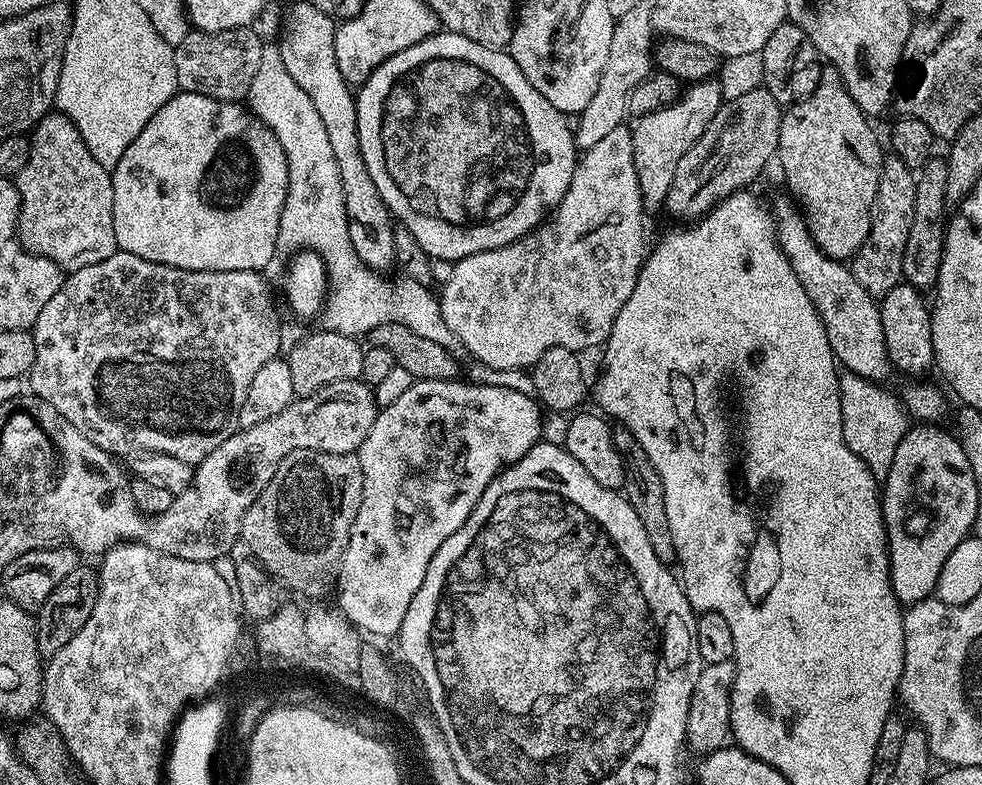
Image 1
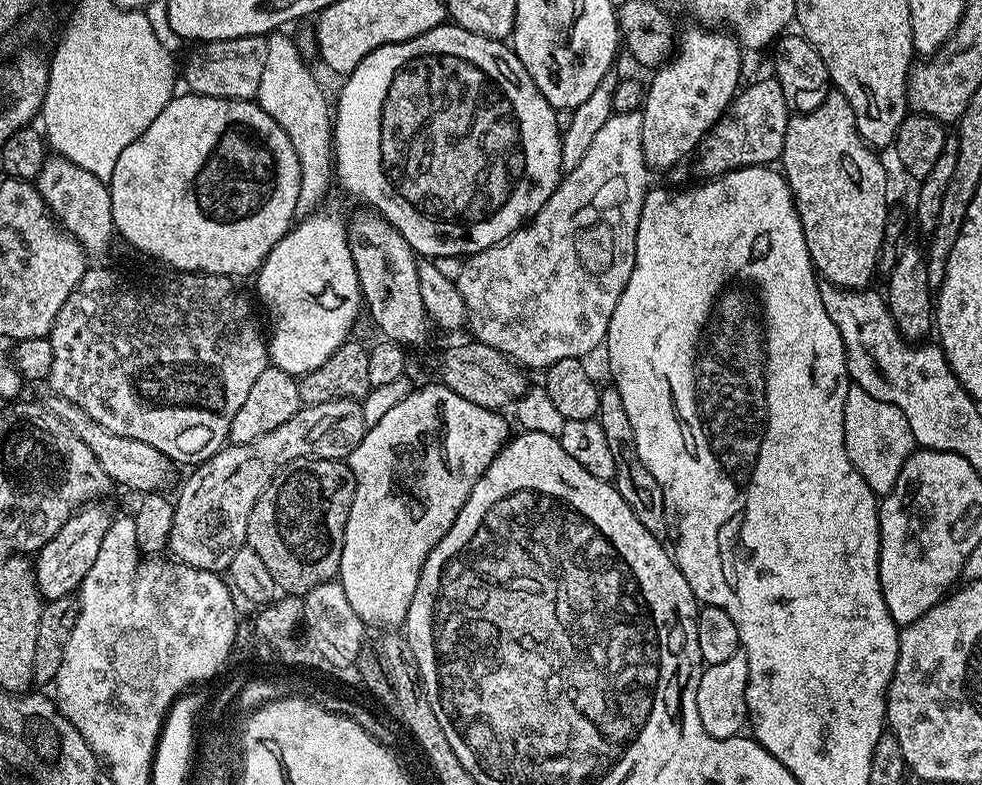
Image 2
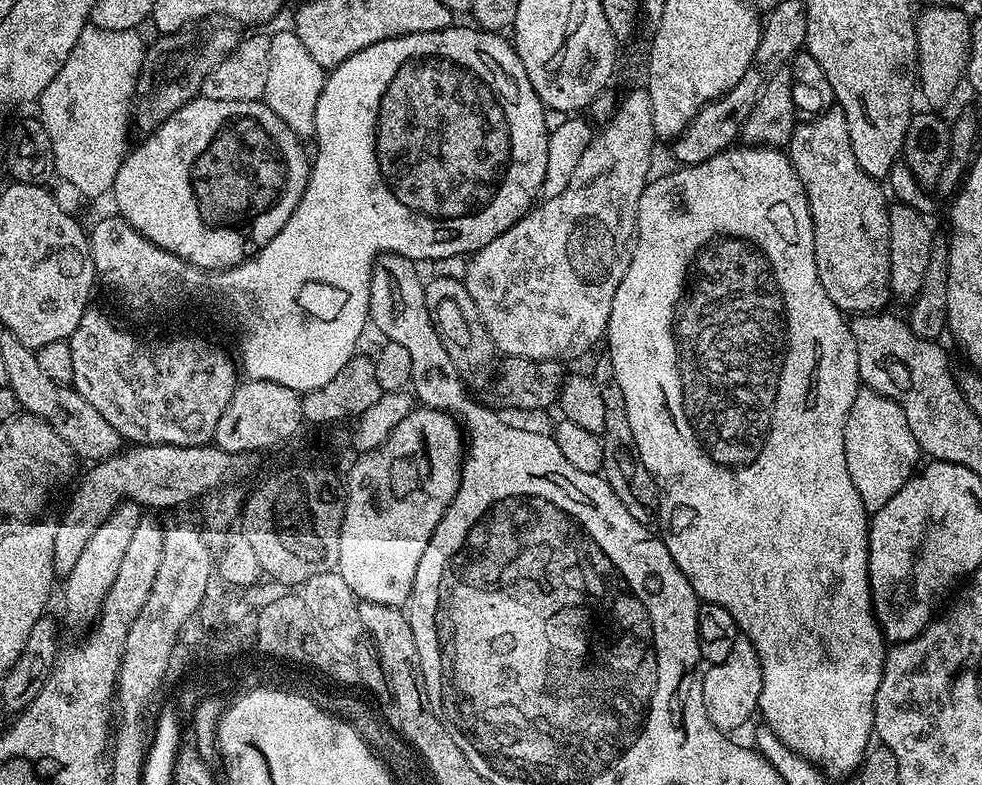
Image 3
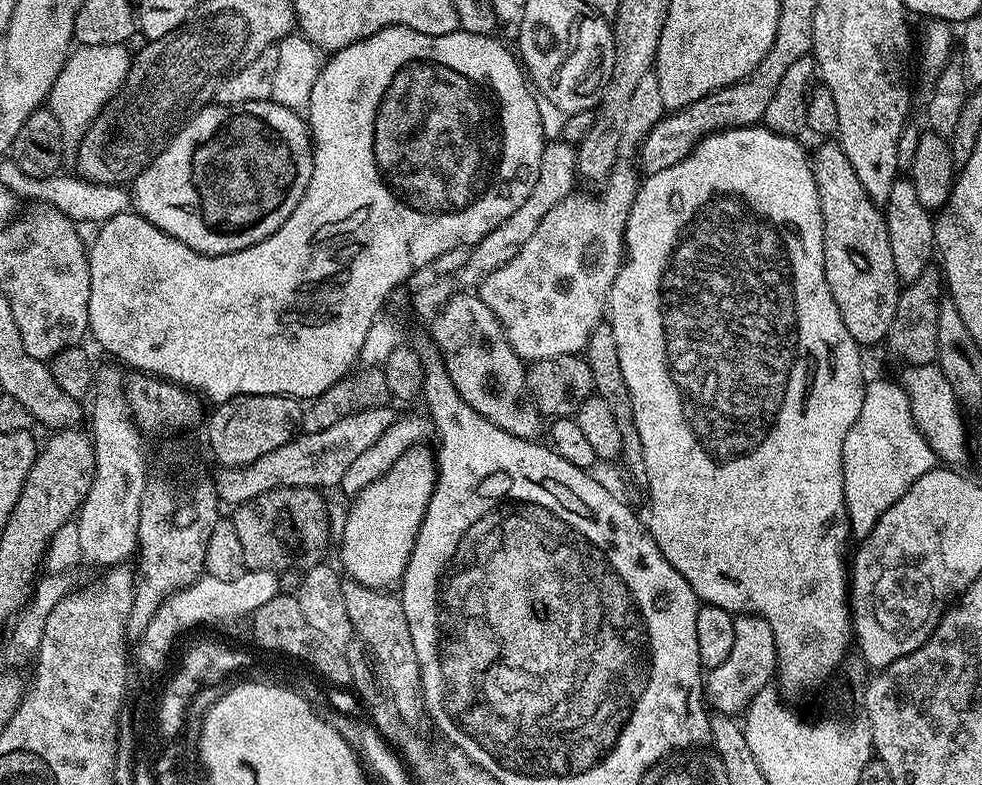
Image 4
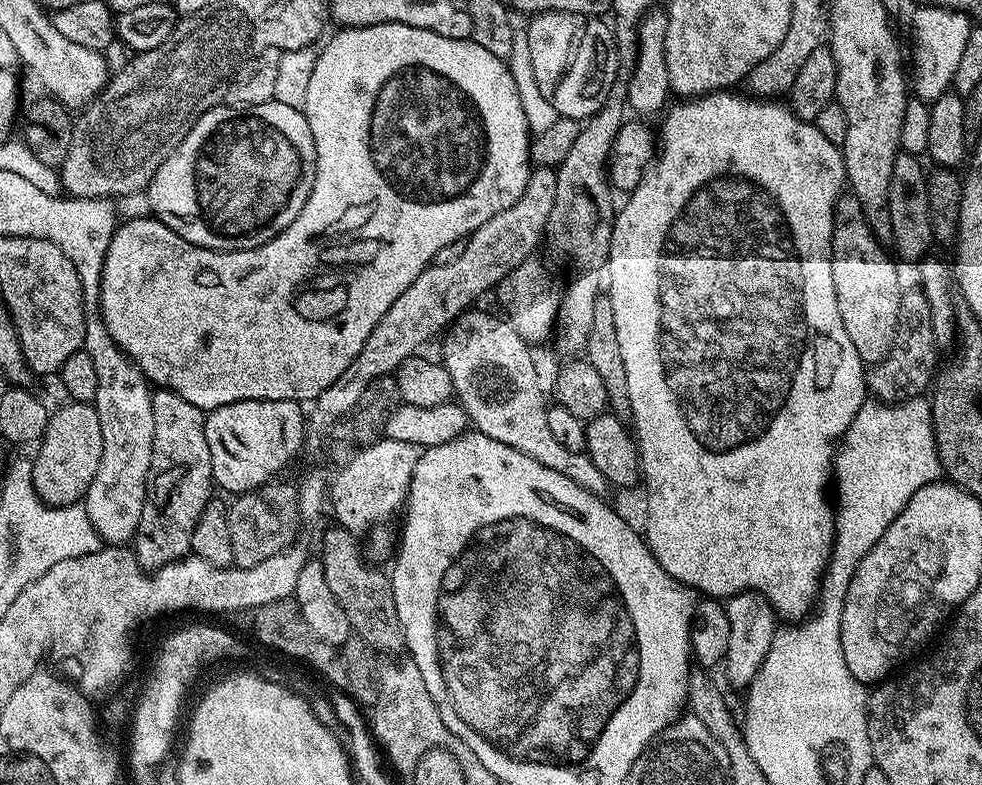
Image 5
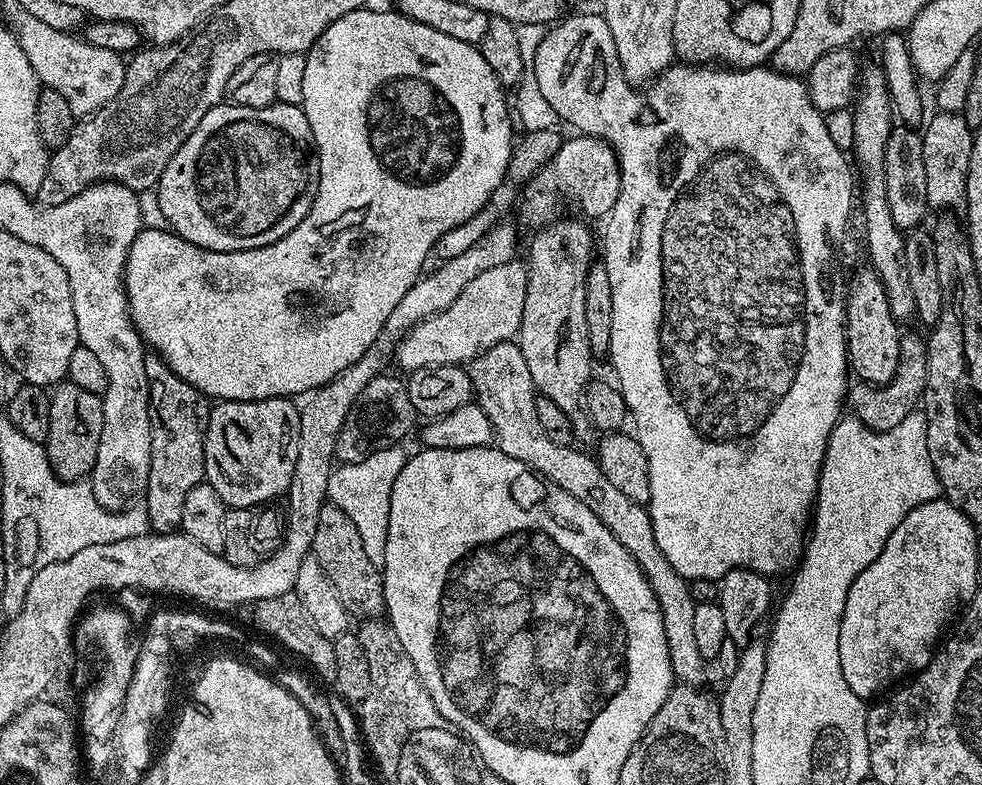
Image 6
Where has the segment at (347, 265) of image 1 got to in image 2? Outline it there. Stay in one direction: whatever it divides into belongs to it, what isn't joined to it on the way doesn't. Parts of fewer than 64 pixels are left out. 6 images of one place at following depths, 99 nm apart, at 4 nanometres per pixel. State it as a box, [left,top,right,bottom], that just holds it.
[255,30,334,214]

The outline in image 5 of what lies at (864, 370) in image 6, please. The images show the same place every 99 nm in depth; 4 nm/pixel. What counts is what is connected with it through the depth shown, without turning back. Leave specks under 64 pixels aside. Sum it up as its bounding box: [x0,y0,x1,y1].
[832,195,902,366]

